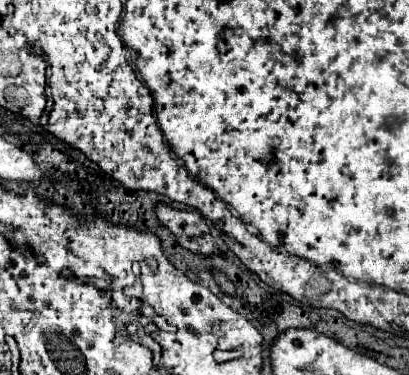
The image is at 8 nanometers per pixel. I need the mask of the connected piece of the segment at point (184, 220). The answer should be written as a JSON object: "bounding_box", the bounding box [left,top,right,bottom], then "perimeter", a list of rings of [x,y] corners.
{"bounding_box":[155,204,215,254],"perimeter":[[[157,204],[155,206],[155,214],[159,218],[159,222],[171,232],[175,234],[177,242],[197,254],[211,254],[215,252],[215,242],[211,238],[209,226],[205,222],[205,218],[197,212],[185,212],[185,210],[175,210],[167,204]]]}

